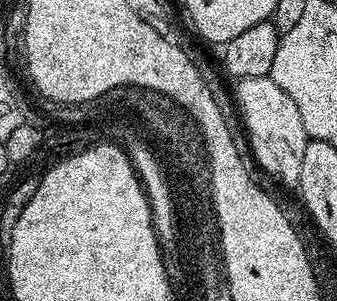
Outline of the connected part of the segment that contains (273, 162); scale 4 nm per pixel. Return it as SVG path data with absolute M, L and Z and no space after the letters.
M269 76L244 78L237 81L236 87L236 108L255 165L282 184L297 185L308 137L304 122L300 122L296 102L292 102L292 98L288 98L288 94L284 94L284 90L280 90Z

